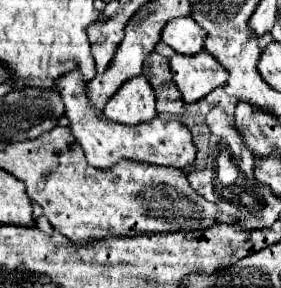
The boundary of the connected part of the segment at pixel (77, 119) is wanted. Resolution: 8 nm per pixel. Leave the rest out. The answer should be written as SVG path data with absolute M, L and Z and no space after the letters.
M72 71L56 81L58 93L66 105L66 117L70 121L70 129L78 143L82 145L88 163L96 169L110 169L122 159L138 161L138 163L148 163L148 165L164 165L164 167L174 167L174 169L184 169L184 167L194 167L196 159L196 147L192 143L192 135L186 129L186 125L178 119L162 119L155 117L148 123L128 126L119 123L110 123L96 115L96 111L88 105L88 95L86 95L86 83L80 77L80 71Z

